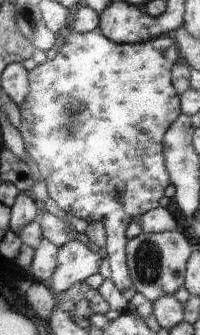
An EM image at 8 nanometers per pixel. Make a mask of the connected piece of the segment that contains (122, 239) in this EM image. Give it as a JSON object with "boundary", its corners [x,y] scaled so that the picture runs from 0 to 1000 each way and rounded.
{"boundary":[[[380,90],[325,128],[300,131],[285,167],[265,179],[240,179],[215,191],[190,191],[155,215],[155,275],[145,293],[100,316],[110,370],[95,382],[110,406],[125,406],[140,460],[195,496],[210,531],[250,561],[250,585],[290,615],[400,651],[455,660],[515,660],[535,678],[535,767],[555,794],[565,842],[615,869],[615,878],[655,901],[695,872],[675,848],[670,824],[655,818],[650,785],[640,776],[640,687],[680,651],[710,648],[725,636],[805,618],[805,597],[825,591],[835,561],[860,549],[860,525],[840,501],[830,475],[830,400],[870,376],[890,352],[920,337],[905,322],[905,287],[890,263],[870,254],[870,203],[915,185],[915,167],[895,128],[865,101],[800,107],[795,113],[720,128],[605,131],[525,107],[500,90],[435,101],[405,101]]]}

